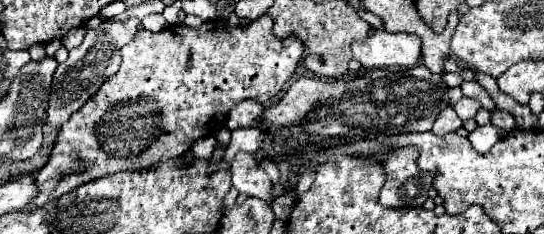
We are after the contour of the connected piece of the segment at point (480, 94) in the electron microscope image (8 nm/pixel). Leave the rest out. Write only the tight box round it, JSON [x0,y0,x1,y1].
[460,82,496,110]

